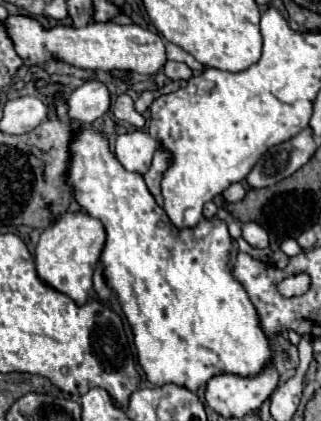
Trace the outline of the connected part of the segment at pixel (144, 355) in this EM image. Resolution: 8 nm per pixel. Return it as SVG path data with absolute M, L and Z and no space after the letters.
M81 126L75 134L75 142L71 142L71 154L67 182L71 182L75 200L81 208L93 218L99 218L107 230L101 262L105 266L107 284L117 292L121 308L133 328L139 364L147 374L147 380L155 386L177 384L197 392L197 388L211 376L223 372L239 376L259 374L273 356L273 350L263 330L259 330L255 306L229 270L231 236L227 222L219 218L203 218L193 230L177 230L171 226L165 210L157 206L147 190L143 176L127 172L119 164L99 130Z

